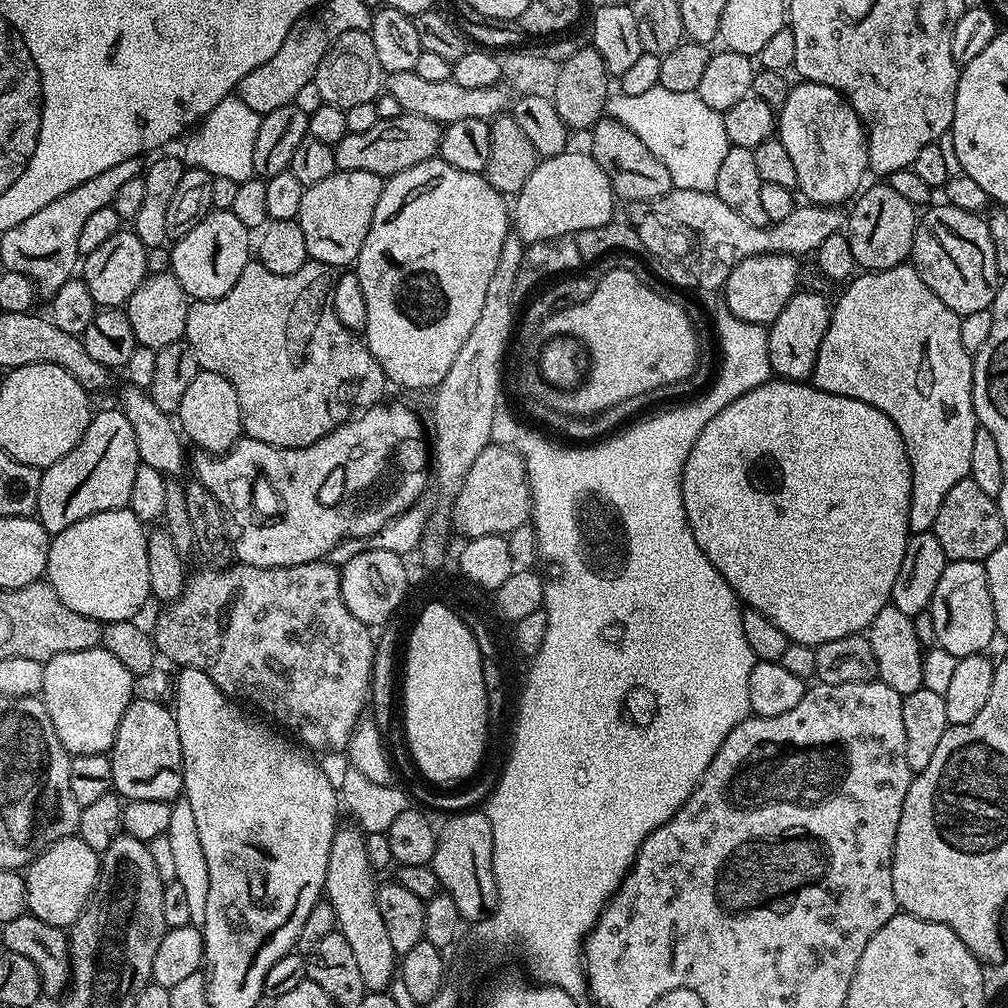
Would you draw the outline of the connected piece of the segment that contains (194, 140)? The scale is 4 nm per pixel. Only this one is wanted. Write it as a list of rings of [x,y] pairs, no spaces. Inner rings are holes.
[[[239,95],[227,96],[191,129],[190,135],[183,141],[182,159],[185,165],[206,170],[213,177],[234,178],[237,182],[253,179],[254,142],[258,139],[260,118],[261,113],[250,110]]]

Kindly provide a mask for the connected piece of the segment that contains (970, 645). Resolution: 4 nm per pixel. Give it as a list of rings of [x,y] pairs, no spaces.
[[[953,560],[942,570],[942,578],[938,578],[938,586],[934,586],[934,598],[930,605],[934,618],[935,647],[949,651],[954,657],[979,656],[987,653],[992,639],[997,639],[994,622],[994,602],[990,602],[990,586],[986,583],[986,570],[978,560]]]

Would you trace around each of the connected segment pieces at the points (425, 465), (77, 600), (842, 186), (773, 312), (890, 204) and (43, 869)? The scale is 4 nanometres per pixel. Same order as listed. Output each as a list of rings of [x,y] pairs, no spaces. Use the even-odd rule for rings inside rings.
[[[381,402],[374,404],[370,408],[365,408],[359,414],[353,415],[351,420],[345,424],[339,424],[330,434],[326,434],[322,438],[318,438],[318,442],[314,442],[310,446],[302,446],[301,448],[279,448],[278,446],[270,446],[266,442],[258,442],[254,438],[244,436],[233,448],[223,455],[216,454],[200,454],[197,455],[195,479],[202,482],[202,486],[206,486],[206,490],[210,490],[210,494],[214,494],[214,498],[220,503],[221,508],[233,521],[248,520],[252,516],[252,483],[256,480],[256,475],[261,472],[266,479],[272,483],[274,491],[280,495],[280,500],[284,503],[284,513],[277,518],[273,524],[244,524],[240,528],[240,533],[234,536],[234,556],[239,563],[249,564],[250,566],[262,566],[263,568],[289,568],[290,566],[298,566],[299,564],[309,564],[315,560],[324,560],[328,552],[334,546],[338,546],[341,540],[363,541],[363,536],[368,538],[375,537],[377,532],[385,528],[395,516],[400,516],[407,508],[411,508],[413,504],[421,499],[420,495],[424,492],[424,487],[430,484],[430,444],[424,441],[424,428],[420,425],[420,420],[407,408],[404,404],[388,404],[389,402]],[[335,472],[340,472],[340,476],[344,481],[340,484],[340,501],[337,504],[323,504],[320,501],[320,491],[324,488],[324,483],[331,478]]]
[[[115,508],[98,514],[90,514],[90,518],[82,518],[82,522],[74,522],[74,526],[66,526],[66,530],[55,533],[48,545],[47,583],[70,606],[70,610],[78,610],[78,614],[86,614],[101,622],[114,620],[131,620],[136,611],[150,600],[150,569],[146,567],[146,546],[148,532],[139,517],[127,508]]]
[[[812,80],[796,83],[789,87],[786,102],[778,109],[778,139],[794,161],[794,171],[798,174],[796,188],[809,204],[847,205],[861,191],[864,172],[869,171],[866,129],[847,99],[830,86],[815,84]]]
[[[764,254],[738,262],[738,266],[734,266],[734,270],[730,270],[724,283],[723,305],[728,307],[735,316],[742,318],[744,322],[770,326],[774,322],[774,318],[778,318],[778,314],[782,314],[782,306],[786,306],[786,302],[790,302],[790,298],[796,295],[800,283],[801,265],[801,261],[797,257],[786,254]]]
[[[876,183],[880,184],[873,188],[865,187],[855,197],[851,205],[852,216],[850,212],[846,220],[846,235],[857,265],[864,270],[881,272],[905,263],[911,257],[918,212],[913,204],[906,202],[906,198],[900,197],[887,183]]]
[[[79,835],[67,836],[58,842],[49,844],[28,864],[23,873],[24,885],[26,886],[27,911],[34,918],[46,922],[55,928],[71,929],[74,921],[82,914],[82,910],[88,904],[88,898],[93,888],[96,886],[96,880],[100,876],[100,856],[86,842],[82,842]]]

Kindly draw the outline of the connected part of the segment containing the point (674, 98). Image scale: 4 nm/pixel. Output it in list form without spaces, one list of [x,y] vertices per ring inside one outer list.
[[[657,86],[639,95],[612,94],[609,95],[606,112],[609,117],[622,121],[626,127],[634,130],[642,142],[646,142],[654,158],[658,158],[658,162],[670,170],[673,188],[715,192],[718,170],[722,167],[722,158],[726,158],[726,150],[730,145],[726,138],[723,115],[710,110],[710,106],[706,106],[706,102],[702,102],[702,98],[695,92],[679,93]]]

